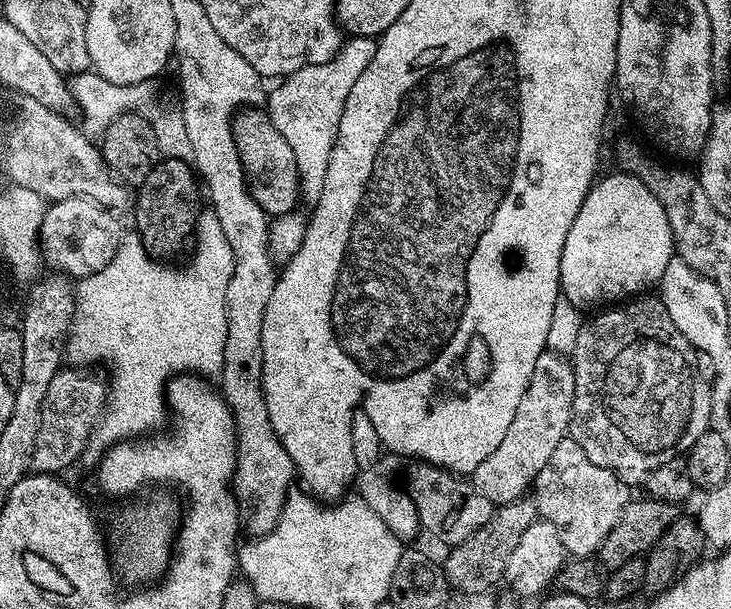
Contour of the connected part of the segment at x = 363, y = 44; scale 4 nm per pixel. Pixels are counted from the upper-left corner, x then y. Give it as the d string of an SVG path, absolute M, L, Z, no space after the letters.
M353 36L345 39L340 45L340 52L330 62L311 64L299 68L294 74L283 77L276 89L269 91L266 96L266 111L272 120L272 125L283 134L286 142L292 144L294 158L298 162L301 189L306 190L309 201L314 202L322 194L322 186L326 186L326 170L330 166L330 154L334 150L334 142L338 134L338 122L342 122L342 110L346 106L346 97L350 95L350 86L358 82L362 70L370 66L370 58L374 58L376 40L370 36Z

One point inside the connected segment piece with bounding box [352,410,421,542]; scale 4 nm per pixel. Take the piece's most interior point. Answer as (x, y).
(378, 478)

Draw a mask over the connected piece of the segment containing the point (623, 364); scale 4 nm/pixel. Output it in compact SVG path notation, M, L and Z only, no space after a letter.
M636 298L619 306L600 310L593 320L585 319L578 330L578 342L570 354L574 370L574 402L570 438L586 450L594 466L610 470L629 486L639 485L662 462L670 462L702 438L712 423L712 390L698 374L696 349L670 322L663 300Z

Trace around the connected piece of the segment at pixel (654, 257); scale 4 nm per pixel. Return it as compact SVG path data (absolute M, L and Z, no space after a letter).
M616 170L613 176L603 176L593 183L586 194L582 210L578 210L578 218L574 218L570 234L566 234L566 246L562 246L560 290L563 299L581 310L624 302L647 293L644 292L647 288L655 289L666 274L666 266L670 266L674 258L670 218L666 218L662 202L658 202L647 186L629 172Z

